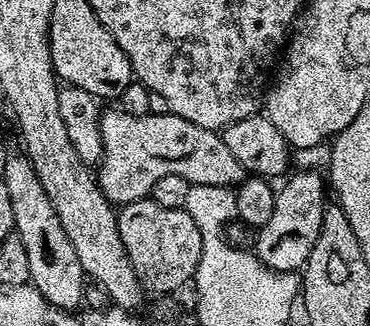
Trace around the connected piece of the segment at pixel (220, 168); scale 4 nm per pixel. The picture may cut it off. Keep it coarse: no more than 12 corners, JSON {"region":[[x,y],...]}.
{"region":[[102,110],[98,187],[119,207],[156,180],[234,188],[219,131]]}

